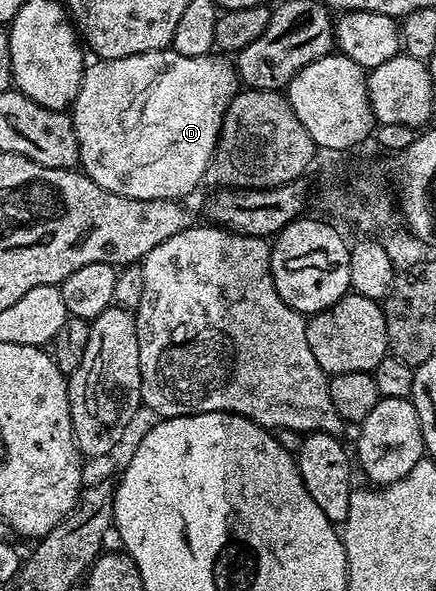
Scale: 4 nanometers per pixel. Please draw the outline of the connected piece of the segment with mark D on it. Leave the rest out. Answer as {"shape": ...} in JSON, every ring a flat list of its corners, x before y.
{"shape":[[172,48,157,50,156,52,144,52,136,56,124,56,123,58,103,58,94,60,82,71,82,83,80,92,76,96,72,107,74,131,78,141,78,160,82,173,87,174,100,188,108,192,116,192,116,196,124,196,132,200,175,200,185,199,185,194,190,194,207,177,210,164,214,160,214,149,218,147,218,137,222,131,222,121,226,115,226,109,234,95,240,89,238,72,233,65,225,62,227,59,214,58,213,53,204,56,180,56]]}

